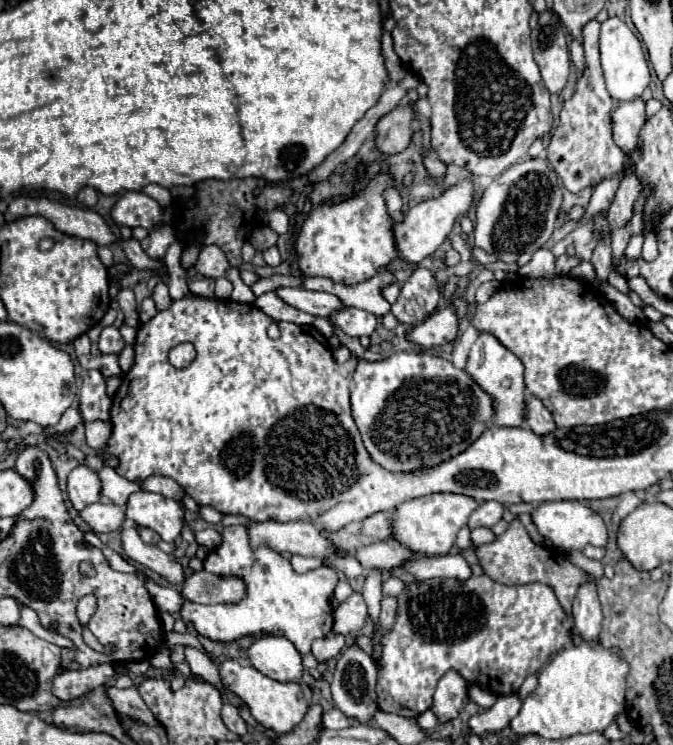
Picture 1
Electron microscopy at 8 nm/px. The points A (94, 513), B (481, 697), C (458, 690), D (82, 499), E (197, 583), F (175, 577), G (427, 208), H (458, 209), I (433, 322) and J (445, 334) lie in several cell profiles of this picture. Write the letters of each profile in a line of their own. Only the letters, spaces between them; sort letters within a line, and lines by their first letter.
A
B
C
D
E
F
G H
I J

